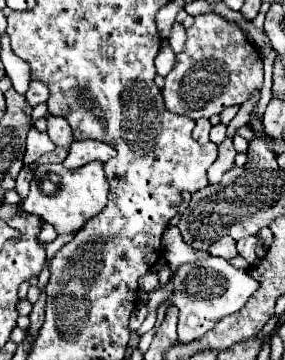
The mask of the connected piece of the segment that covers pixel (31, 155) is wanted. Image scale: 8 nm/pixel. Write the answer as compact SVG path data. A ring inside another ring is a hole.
M36 128L28 130L28 138L26 138L26 152L24 152L24 164L32 164L36 162L42 154L54 150L54 142L48 138L46 132L38 132Z

